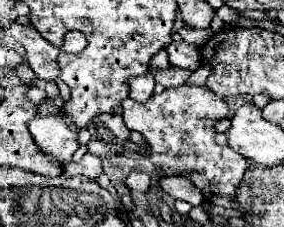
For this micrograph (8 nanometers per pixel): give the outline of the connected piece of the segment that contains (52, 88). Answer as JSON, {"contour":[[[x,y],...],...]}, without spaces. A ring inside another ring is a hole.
{"contour":[[[36,79],[35,81],[29,83],[28,85],[22,81],[21,83],[23,83],[23,85],[25,85],[26,87],[29,87],[29,85],[31,85],[29,89],[35,87],[44,90],[47,93],[48,97],[50,97],[52,100],[54,100],[54,98],[60,92],[58,86],[54,81],[44,81],[44,80]]]}

